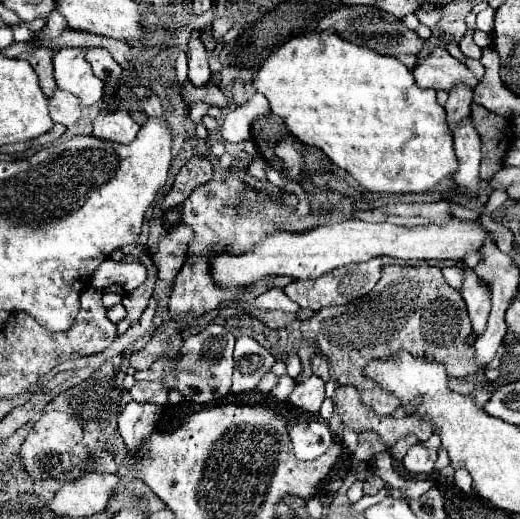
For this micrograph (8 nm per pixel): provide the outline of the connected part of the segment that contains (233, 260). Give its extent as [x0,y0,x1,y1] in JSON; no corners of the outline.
[213,217,495,287]

